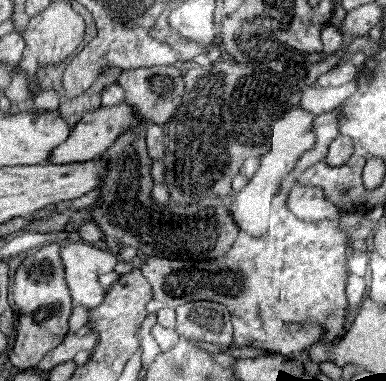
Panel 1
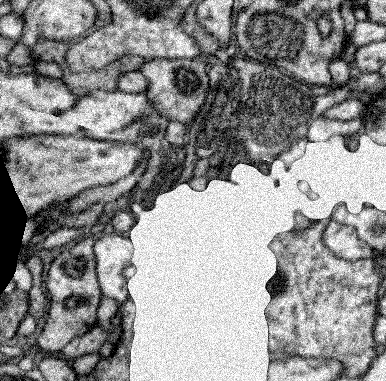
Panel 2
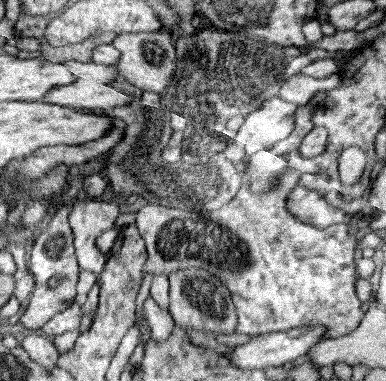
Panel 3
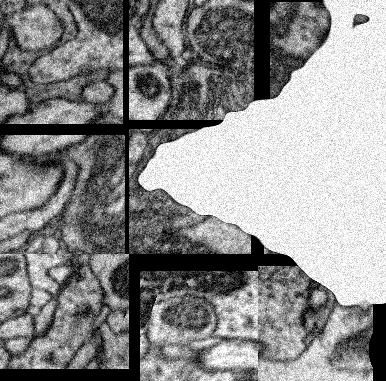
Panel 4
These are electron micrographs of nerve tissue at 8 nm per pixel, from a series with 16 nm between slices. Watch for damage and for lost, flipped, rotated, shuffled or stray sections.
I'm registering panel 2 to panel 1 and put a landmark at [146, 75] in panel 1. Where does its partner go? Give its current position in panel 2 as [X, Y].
[171, 67]

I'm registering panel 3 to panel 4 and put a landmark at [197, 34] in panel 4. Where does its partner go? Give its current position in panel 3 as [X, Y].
[208, 2]

